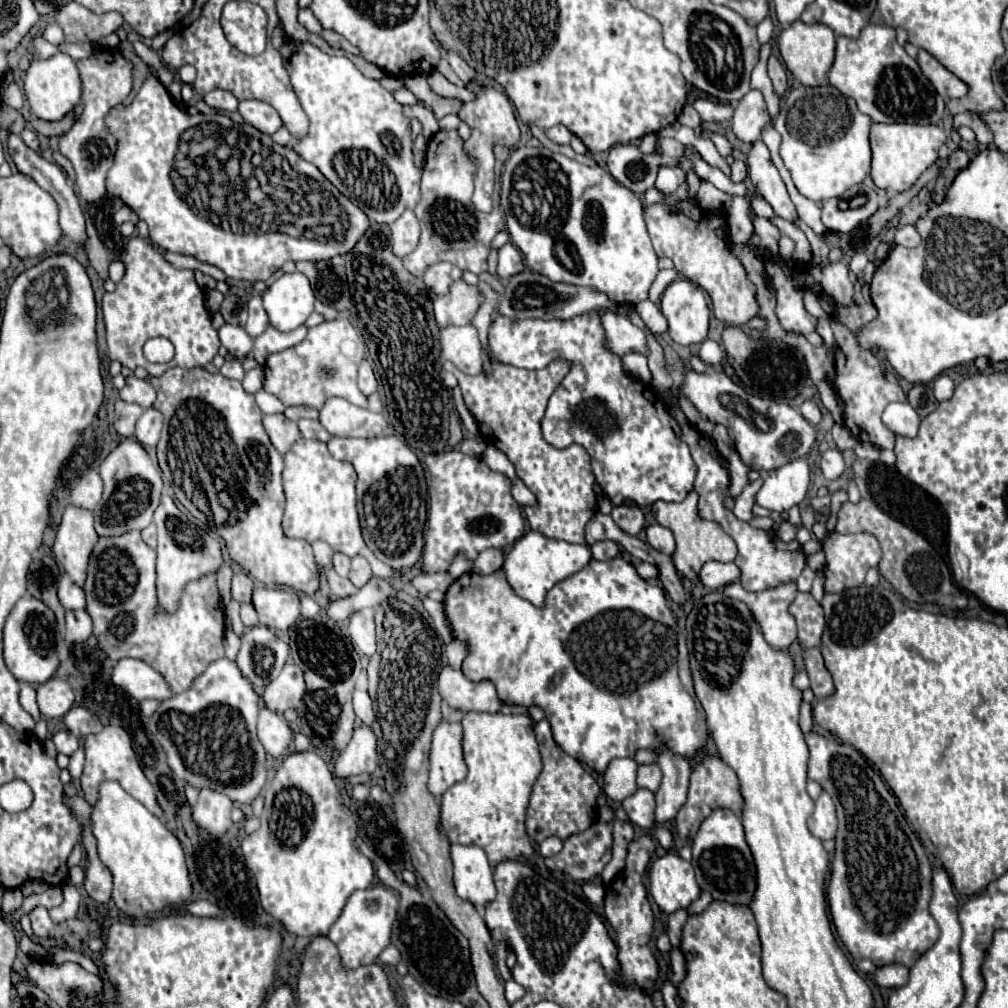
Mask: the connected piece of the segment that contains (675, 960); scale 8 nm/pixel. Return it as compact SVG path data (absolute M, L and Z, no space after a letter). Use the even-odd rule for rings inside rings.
M671 950L669 954L669 964L671 964L671 982L677 986L681 982L681 978L685 976L685 958L679 950Z

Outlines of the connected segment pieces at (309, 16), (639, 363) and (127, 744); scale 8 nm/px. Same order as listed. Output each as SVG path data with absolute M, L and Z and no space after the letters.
M299 10L299 22L313 34L321 34L323 32L323 26L319 24L319 20L315 18L315 14L311 10Z
M625 354L623 366L625 366L627 374L631 374L633 378L649 384L651 372L649 372L649 366L647 366L647 358L643 354Z
M105 726L105 730L101 734L89 734L85 738L85 768L83 768L83 774L81 774L81 786L83 786L87 802L93 804L97 800L97 786L99 786L99 782L103 782L107 778L119 780L119 784L133 798L137 798L139 802L143 802L153 814L161 816L161 808L157 806L153 786L145 778L141 766L137 762L137 756L135 756L135 752L131 748L131 736L121 726Z

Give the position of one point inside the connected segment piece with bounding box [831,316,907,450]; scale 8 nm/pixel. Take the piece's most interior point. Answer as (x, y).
(864, 391)

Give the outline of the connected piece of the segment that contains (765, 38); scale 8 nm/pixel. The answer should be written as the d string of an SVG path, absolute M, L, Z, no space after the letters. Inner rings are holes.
M765 18L765 22L761 22L761 26L757 26L757 36L759 36L759 42L761 44L767 44L771 40L771 34L773 34L773 24L771 24L771 18Z

